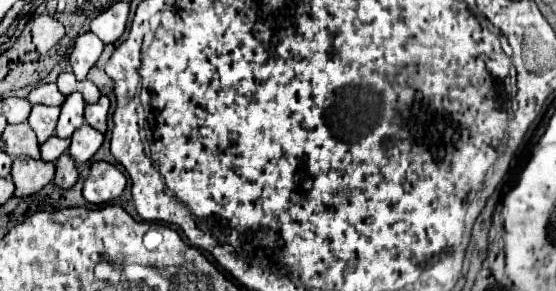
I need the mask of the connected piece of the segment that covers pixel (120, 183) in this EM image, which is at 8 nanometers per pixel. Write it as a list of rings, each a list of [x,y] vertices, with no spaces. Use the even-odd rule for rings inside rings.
[[[94,162],[84,182],[84,198],[90,204],[108,204],[126,188],[126,176],[110,162]]]

